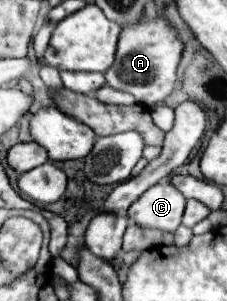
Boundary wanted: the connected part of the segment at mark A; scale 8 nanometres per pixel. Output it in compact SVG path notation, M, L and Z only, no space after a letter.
M140 20L134 26L126 26L118 40L116 60L104 72L106 84L114 90L122 90L134 96L134 100L146 108L156 106L158 102L166 100L170 92L176 88L176 68L182 56L182 40L174 32L174 28L162 20Z

